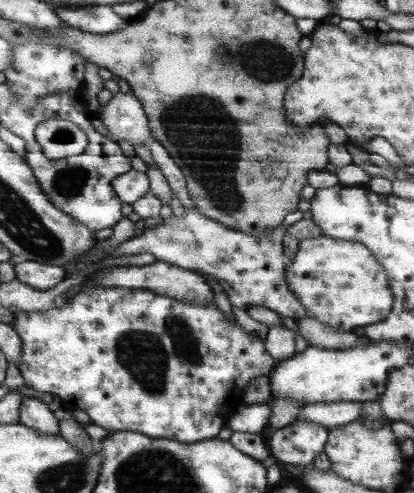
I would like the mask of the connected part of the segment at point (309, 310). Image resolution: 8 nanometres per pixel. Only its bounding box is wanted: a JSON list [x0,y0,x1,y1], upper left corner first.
[286,236,394,332]

